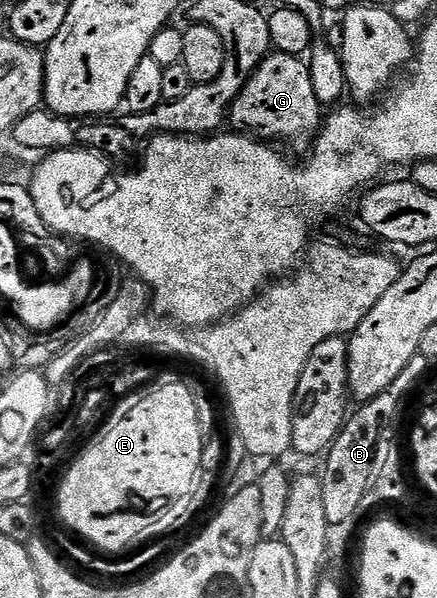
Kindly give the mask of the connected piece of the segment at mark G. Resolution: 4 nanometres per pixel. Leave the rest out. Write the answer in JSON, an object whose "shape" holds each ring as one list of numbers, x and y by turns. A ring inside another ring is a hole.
{"shape":[[270,52,233,101,227,121,234,130,252,135,258,142,286,141,295,152,308,154,323,124,323,106,315,99,308,64,299,57]]}

